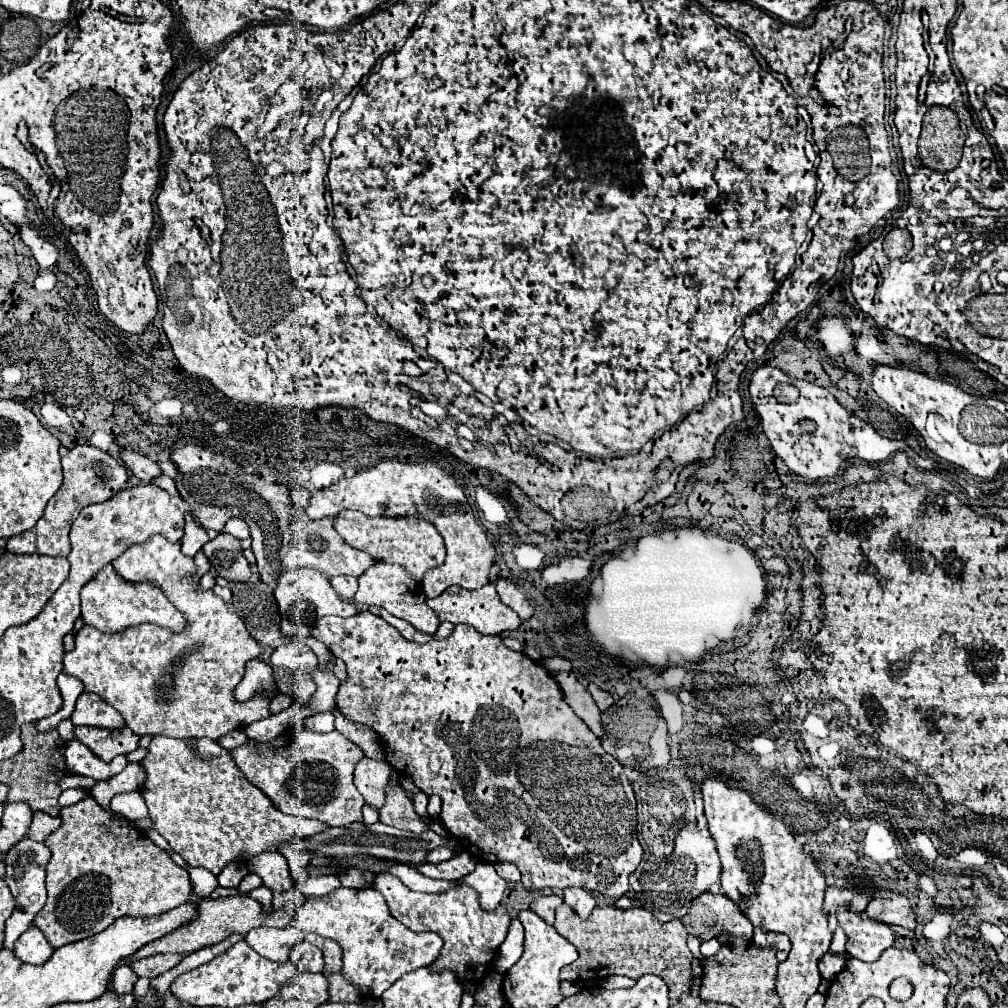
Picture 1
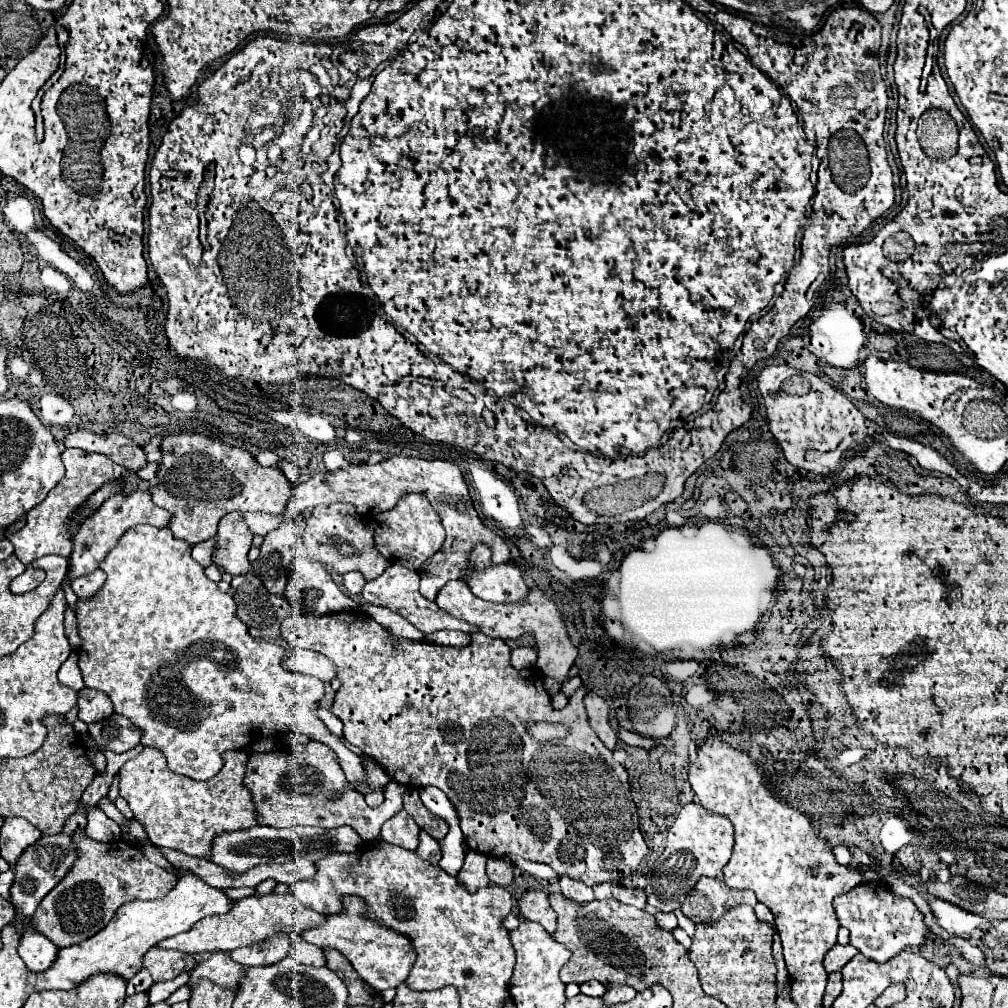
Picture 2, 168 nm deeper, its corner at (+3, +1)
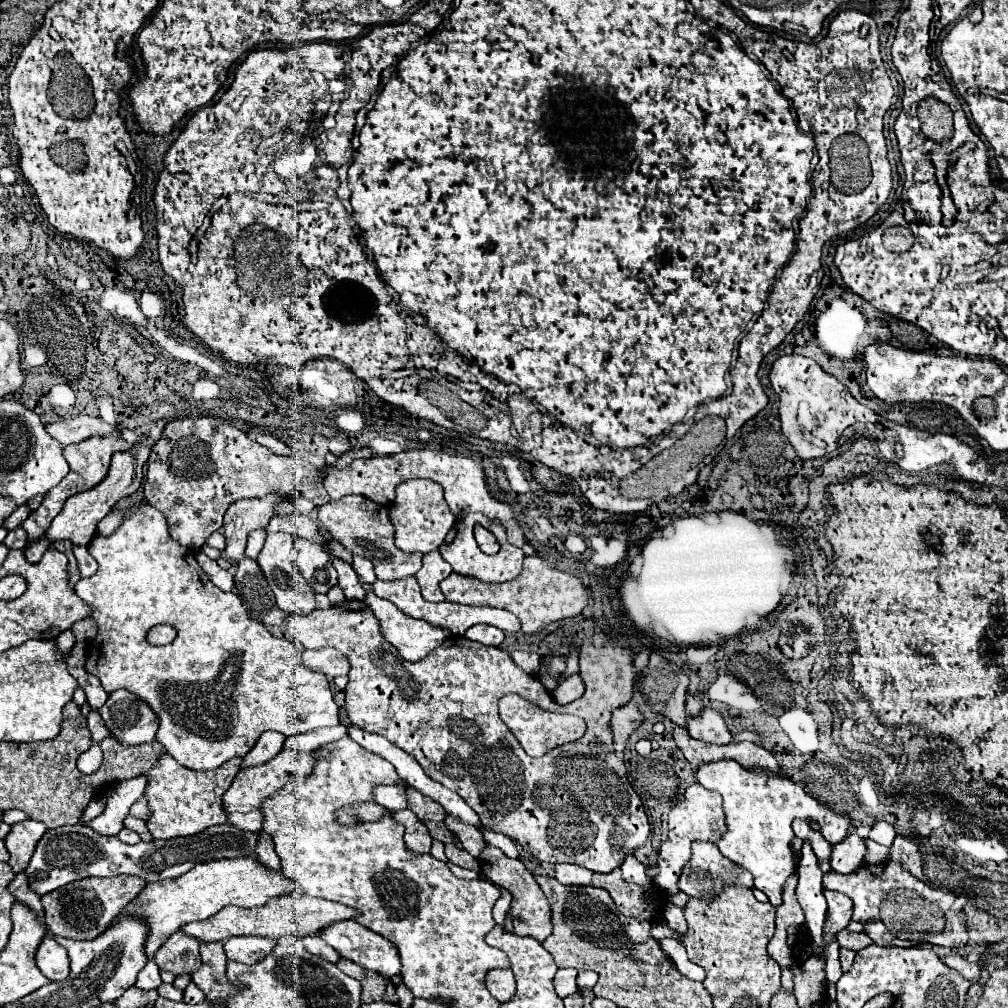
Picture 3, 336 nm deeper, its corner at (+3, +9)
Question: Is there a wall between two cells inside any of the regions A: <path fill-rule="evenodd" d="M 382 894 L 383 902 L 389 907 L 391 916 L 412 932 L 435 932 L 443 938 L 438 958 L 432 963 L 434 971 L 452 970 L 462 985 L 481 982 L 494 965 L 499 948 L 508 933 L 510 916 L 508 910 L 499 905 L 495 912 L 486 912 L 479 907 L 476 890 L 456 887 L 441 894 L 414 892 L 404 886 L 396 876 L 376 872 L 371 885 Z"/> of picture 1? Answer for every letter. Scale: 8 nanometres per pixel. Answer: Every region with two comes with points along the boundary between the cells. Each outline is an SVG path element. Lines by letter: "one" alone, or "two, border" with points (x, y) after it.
A: one

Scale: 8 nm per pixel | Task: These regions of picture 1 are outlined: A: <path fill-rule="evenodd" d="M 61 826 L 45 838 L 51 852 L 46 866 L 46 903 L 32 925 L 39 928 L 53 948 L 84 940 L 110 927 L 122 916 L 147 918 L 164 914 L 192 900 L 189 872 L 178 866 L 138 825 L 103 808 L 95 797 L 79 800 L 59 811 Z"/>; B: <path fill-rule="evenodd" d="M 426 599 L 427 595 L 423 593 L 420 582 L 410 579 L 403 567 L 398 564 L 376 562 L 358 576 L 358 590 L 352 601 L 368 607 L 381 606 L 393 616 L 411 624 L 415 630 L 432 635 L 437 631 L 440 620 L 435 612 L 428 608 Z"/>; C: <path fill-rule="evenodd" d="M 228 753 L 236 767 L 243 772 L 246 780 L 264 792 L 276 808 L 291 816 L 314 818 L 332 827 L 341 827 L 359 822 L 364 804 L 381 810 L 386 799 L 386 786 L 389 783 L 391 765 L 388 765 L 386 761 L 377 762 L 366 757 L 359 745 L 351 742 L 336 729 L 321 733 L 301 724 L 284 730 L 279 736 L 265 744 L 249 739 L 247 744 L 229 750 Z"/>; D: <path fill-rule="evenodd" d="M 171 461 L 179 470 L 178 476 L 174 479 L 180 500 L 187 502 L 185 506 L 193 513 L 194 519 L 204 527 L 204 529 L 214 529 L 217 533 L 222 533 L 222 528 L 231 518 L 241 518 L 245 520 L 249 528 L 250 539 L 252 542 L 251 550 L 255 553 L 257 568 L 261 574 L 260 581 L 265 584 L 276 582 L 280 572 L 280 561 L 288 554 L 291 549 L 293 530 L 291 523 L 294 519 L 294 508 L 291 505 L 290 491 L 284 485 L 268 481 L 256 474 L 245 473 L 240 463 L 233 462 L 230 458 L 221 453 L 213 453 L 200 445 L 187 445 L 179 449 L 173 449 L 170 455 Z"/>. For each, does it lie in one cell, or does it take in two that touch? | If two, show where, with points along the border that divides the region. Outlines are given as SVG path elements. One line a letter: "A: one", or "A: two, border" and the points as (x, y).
A: one
B: one
C: two, border (366, 757), (353, 771), (354, 786), (364, 803)
D: one

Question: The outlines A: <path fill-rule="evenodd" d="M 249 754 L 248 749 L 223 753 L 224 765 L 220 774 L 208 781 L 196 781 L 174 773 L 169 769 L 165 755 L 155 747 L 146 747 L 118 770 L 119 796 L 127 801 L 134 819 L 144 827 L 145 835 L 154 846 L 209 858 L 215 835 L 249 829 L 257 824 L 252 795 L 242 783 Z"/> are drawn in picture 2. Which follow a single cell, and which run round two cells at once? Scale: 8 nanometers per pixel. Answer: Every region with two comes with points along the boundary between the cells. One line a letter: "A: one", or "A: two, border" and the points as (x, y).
A: one

